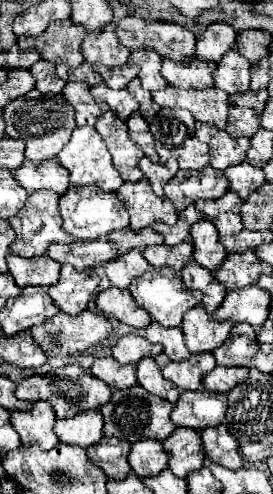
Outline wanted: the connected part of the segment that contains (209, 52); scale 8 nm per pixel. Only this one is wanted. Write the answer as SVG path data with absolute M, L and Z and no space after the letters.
M210 22L206 30L198 36L196 42L196 58L220 62L220 58L236 48L236 32L226 22Z

